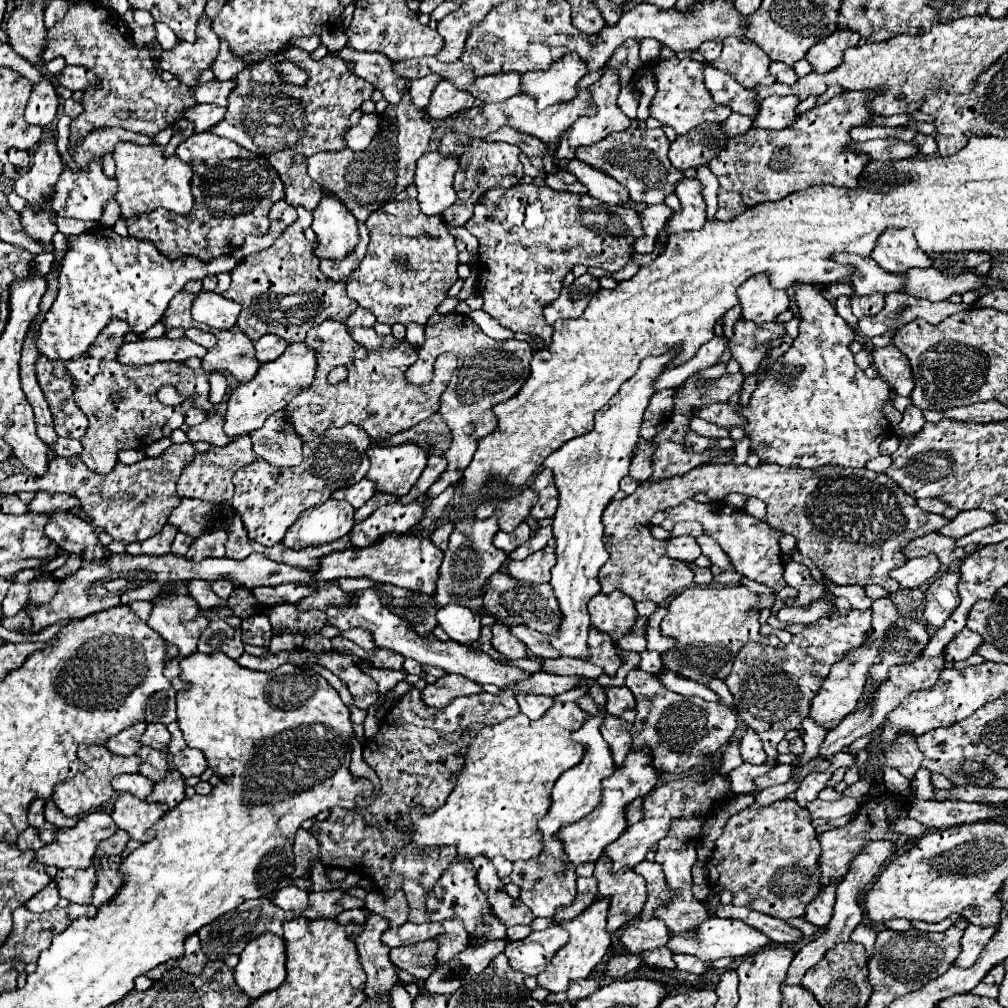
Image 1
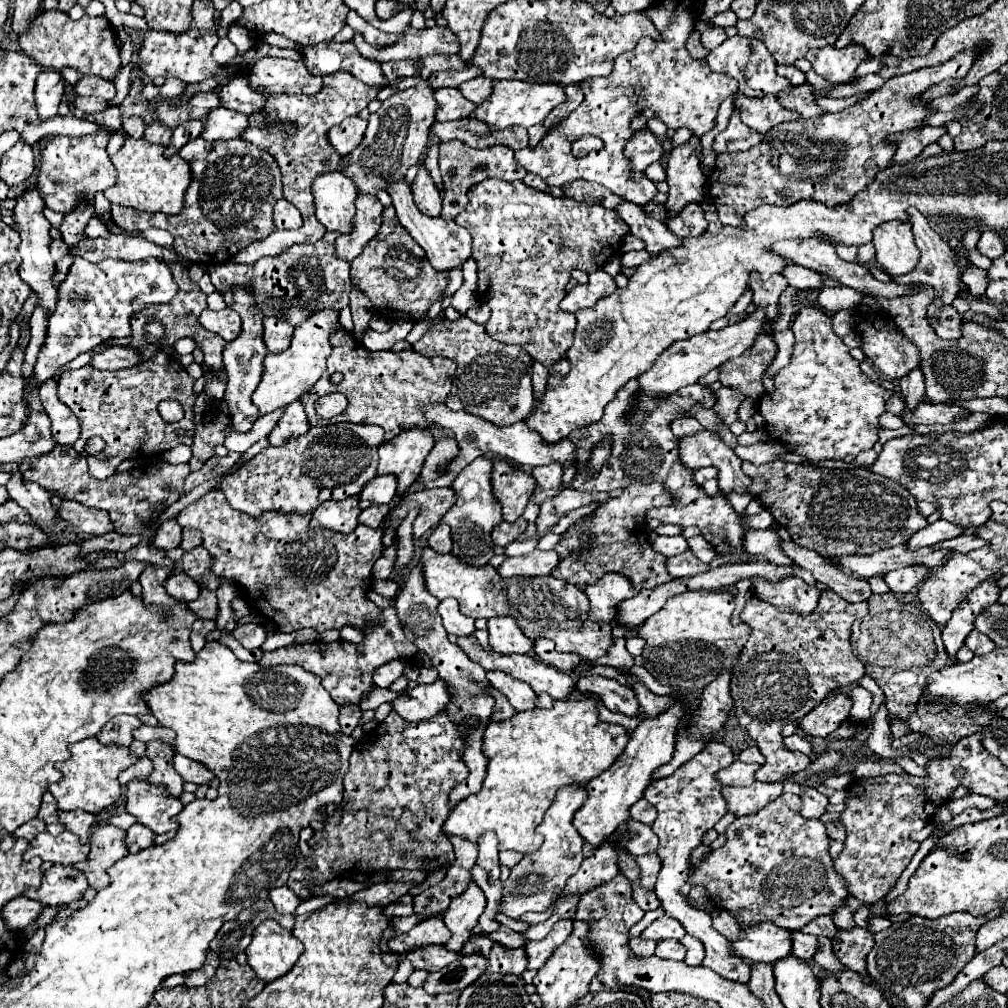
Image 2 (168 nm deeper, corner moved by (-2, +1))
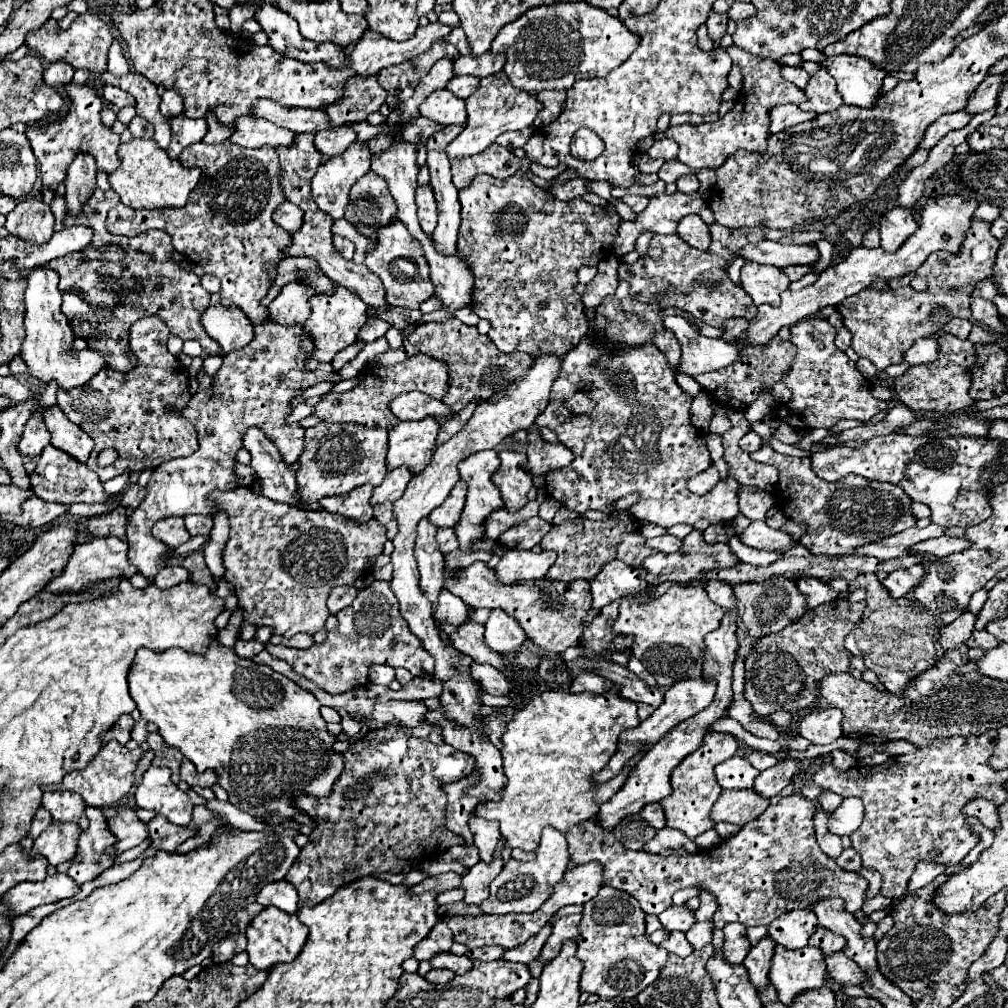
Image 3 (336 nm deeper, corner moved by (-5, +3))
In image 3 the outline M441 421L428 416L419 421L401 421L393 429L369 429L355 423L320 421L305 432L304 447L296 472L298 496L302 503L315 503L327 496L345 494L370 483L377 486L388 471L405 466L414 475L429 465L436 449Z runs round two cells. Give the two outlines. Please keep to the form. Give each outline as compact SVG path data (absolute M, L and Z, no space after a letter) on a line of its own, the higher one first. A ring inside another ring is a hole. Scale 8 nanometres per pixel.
M428 416L419 421L401 421L388 430L388 471L405 466L414 475L429 465L436 449L441 421Z
M320 421L306 430L304 447L296 472L298 496L302 503L315 503L327 496L345 494L367 483L377 486L388 473L388 429Z

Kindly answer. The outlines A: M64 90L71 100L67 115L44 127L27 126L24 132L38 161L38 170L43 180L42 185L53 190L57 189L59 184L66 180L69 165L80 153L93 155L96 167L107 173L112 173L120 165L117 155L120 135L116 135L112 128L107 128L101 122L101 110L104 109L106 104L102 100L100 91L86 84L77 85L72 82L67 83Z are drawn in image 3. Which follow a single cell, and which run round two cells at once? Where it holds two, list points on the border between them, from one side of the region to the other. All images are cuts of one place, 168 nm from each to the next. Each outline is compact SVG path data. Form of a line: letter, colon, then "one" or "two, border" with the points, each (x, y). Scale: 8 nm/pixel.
A: one

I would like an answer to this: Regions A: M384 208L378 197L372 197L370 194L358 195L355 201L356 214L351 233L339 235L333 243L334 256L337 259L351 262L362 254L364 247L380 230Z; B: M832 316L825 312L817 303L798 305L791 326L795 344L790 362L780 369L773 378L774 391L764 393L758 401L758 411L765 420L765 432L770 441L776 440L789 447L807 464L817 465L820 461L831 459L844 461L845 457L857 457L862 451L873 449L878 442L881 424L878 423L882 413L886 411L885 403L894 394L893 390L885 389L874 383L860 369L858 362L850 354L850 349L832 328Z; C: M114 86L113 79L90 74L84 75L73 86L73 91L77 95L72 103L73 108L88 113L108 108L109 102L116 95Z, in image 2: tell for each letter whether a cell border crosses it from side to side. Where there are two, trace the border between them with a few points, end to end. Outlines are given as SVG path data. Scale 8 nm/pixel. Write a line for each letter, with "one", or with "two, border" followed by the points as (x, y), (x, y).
A: one
B: one
C: two, border (77, 96), (95, 95), (108, 102)

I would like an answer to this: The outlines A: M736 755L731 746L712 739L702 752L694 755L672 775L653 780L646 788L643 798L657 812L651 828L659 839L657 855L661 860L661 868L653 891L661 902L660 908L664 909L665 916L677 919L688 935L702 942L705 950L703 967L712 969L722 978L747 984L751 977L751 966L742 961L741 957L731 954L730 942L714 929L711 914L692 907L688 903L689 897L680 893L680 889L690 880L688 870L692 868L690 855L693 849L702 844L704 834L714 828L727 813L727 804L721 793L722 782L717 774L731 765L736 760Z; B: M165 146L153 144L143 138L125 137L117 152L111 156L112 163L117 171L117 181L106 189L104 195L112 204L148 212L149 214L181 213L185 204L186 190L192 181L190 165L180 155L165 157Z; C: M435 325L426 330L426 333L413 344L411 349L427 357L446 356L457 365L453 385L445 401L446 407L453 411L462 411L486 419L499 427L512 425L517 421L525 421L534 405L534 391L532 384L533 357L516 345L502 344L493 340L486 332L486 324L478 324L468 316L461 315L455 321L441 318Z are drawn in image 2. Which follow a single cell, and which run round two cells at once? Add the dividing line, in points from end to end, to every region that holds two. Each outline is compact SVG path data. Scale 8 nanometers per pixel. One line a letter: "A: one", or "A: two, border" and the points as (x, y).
A: one
B: one
C: one

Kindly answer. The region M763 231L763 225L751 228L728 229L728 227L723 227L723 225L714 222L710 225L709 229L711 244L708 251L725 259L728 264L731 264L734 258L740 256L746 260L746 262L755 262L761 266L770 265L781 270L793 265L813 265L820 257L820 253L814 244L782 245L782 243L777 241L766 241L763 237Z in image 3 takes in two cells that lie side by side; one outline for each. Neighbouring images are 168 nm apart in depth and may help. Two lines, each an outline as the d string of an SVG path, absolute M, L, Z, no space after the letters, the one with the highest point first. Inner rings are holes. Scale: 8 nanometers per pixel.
M714 222L709 229L711 244L708 251L731 264L732 260L738 257L738 251L744 245L756 244L764 240L763 231L763 225L751 228L728 229L728 227L723 227L723 225Z
M762 240L756 244L744 245L738 251L738 256L746 262L758 265L770 265L783 269L793 265L813 265L820 257L814 244L786 244L777 241Z

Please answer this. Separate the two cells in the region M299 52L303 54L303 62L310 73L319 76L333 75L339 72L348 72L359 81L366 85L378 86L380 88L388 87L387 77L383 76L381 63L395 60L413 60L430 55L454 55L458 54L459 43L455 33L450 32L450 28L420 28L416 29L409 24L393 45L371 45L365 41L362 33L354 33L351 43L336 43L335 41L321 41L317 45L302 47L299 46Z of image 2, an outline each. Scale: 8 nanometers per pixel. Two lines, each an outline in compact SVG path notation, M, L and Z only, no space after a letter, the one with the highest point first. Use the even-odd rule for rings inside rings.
M409 24L393 45L371 45L365 41L362 33L354 33L351 43L355 45L362 57L366 60L376 60L380 64L395 60L413 60L430 55L458 54L459 43L455 33L450 28L420 28L416 29Z
M321 41L313 46L299 46L298 50L303 54L306 68L314 75L348 72L366 85L389 86L382 65L376 60L366 60L350 42Z

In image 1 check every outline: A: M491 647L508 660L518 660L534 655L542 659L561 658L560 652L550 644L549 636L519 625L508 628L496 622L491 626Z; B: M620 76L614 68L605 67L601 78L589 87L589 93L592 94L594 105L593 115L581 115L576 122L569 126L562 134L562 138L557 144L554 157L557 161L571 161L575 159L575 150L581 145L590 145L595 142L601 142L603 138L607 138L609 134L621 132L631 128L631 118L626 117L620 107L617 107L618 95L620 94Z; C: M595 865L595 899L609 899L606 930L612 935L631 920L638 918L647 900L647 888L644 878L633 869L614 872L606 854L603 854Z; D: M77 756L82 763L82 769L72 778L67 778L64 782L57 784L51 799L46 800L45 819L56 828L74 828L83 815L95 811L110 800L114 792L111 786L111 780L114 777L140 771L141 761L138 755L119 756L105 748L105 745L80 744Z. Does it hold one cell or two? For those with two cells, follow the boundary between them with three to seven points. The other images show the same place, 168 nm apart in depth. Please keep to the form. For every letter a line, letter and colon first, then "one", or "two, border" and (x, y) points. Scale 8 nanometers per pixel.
A: two, border (511, 628), (510, 630), (526, 646), (530, 654)
B: one
C: one
D: two, border (51, 799), (66, 816), (77, 816), (79, 818)

